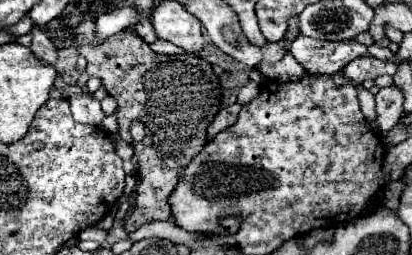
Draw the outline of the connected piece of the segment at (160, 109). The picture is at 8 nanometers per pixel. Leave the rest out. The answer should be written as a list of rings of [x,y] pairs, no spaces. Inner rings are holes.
[[[86,20],[76,30],[76,40],[80,42],[78,52],[88,60],[86,72],[90,76],[96,76],[102,80],[104,88],[110,96],[118,100],[116,118],[120,124],[120,138],[128,144],[134,144],[134,158],[138,162],[138,186],[134,192],[134,210],[132,216],[126,220],[126,232],[134,232],[142,224],[154,221],[172,220],[168,198],[172,190],[176,188],[182,170],[190,164],[190,160],[204,148],[206,144],[206,128],[214,120],[214,116],[220,110],[220,80],[212,72],[212,66],[194,56],[194,54],[180,54],[180,56],[158,56],[150,50],[150,46],[134,34],[134,30],[122,30],[114,36],[110,36],[100,46],[90,46],[90,40],[94,36],[94,20]],[[134,120],[142,120],[146,124],[146,138],[142,142],[134,142],[130,136],[130,124]]]

